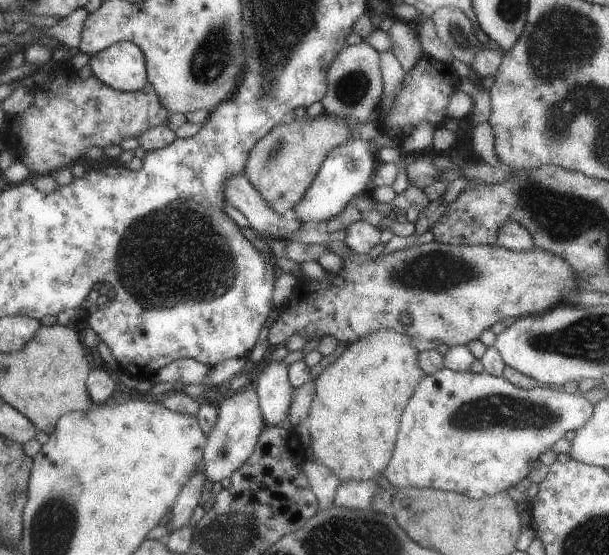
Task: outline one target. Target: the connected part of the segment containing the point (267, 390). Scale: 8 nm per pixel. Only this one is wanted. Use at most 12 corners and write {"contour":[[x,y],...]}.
{"contour":[[287,364],[263,367],[254,389],[265,426],[287,416]]}

